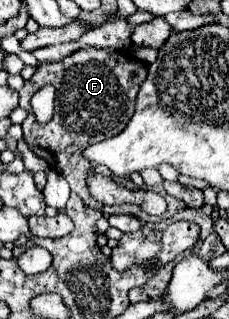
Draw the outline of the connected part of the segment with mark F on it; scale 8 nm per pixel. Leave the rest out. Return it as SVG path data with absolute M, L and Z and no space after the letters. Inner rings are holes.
M85 48L79 50L61 62L53 64L41 64L33 78L25 82L25 86L19 90L19 106L25 108L29 114L25 118L23 126L23 140L31 148L33 154L39 154L43 158L51 156L55 162L53 168L57 170L59 176L63 176L71 192L77 192L83 202L95 210L101 210L103 214L111 214L113 208L107 208L99 204L89 192L85 184L85 176L91 170L91 164L85 164L85 158L81 156L81 150L85 150L91 144L101 142L107 136L119 134L127 122L131 120L135 112L135 98L139 92L141 82L147 78L147 64L125 56L117 50L99 50L99 48ZM45 84L51 84L57 92L55 96L55 116L49 124L41 126L35 122L35 116L31 112L29 100L31 96L43 88Z

